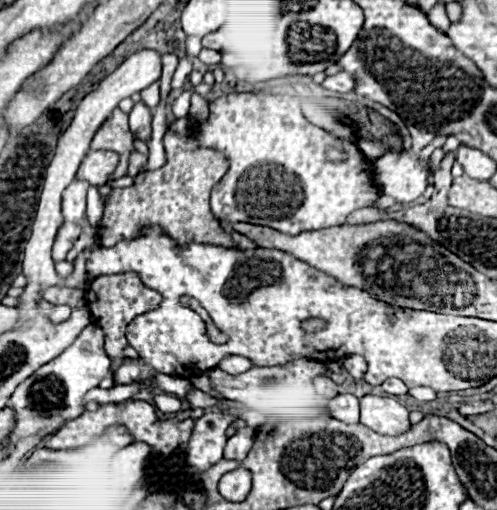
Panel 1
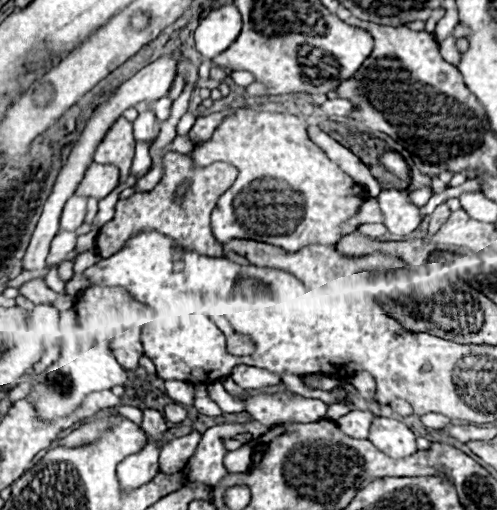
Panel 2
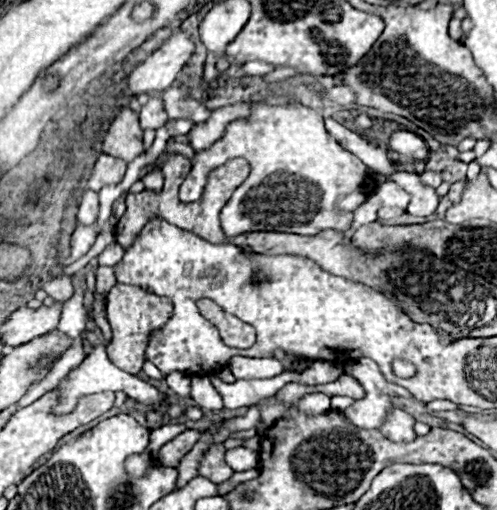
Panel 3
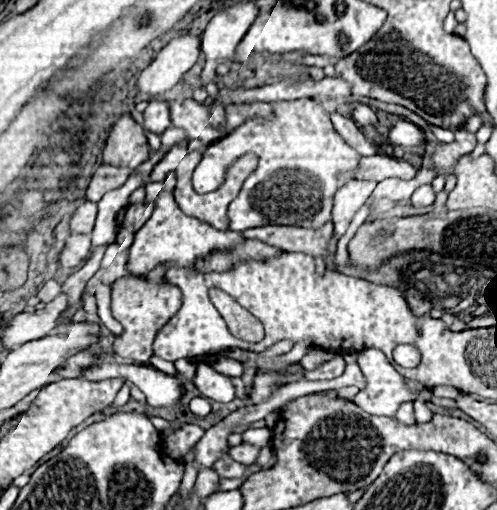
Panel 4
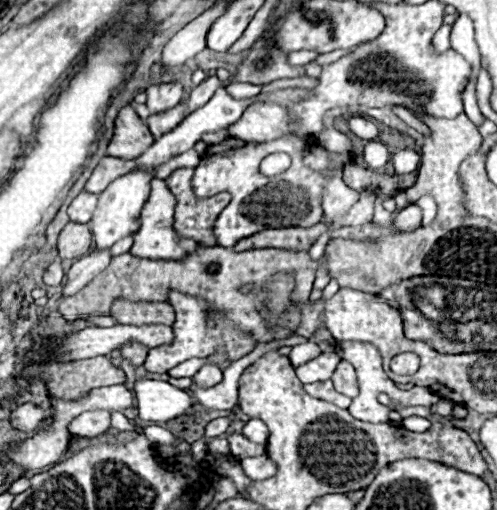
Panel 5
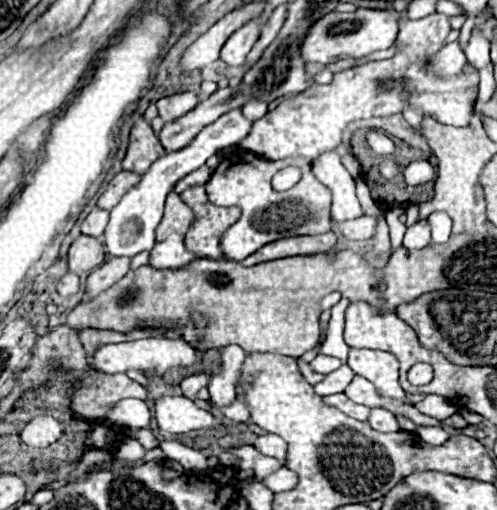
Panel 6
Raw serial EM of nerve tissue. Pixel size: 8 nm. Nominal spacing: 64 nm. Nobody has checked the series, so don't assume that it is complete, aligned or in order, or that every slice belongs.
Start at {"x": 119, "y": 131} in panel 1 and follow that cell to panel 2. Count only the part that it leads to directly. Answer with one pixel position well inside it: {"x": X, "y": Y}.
{"x": 119, "y": 147}

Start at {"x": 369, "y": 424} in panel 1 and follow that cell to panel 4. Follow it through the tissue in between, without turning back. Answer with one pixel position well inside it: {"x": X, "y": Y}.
{"x": 406, "y": 415}

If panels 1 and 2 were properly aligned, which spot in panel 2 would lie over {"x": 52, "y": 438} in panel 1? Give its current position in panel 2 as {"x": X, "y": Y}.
{"x": 64, "y": 440}

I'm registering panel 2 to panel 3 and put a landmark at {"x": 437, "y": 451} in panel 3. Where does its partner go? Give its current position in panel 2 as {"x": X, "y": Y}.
{"x": 435, "y": 466}

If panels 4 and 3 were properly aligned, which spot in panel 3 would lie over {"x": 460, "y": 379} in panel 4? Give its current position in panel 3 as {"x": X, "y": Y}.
{"x": 457, "y": 392}

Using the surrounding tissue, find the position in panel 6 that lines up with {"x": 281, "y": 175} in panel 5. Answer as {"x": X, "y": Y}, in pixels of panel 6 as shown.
{"x": 295, "y": 187}

